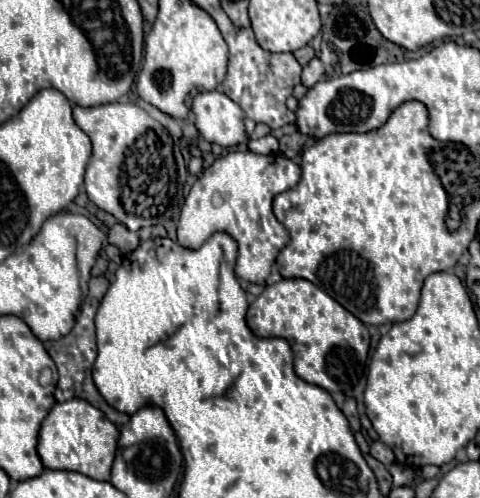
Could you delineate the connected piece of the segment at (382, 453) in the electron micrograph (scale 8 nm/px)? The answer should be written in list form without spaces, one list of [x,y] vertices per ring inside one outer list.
[[[373,442],[371,444],[371,448],[369,448],[369,454],[373,456],[373,458],[377,458],[381,464],[385,464],[385,466],[389,466],[389,464],[393,464],[395,462],[395,454],[391,452],[391,448],[387,448],[383,442]]]

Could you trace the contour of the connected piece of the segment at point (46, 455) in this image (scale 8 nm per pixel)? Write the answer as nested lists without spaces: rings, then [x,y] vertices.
[[[67,400],[63,404],[55,404],[43,420],[37,452],[45,468],[73,470],[93,480],[109,480],[117,450],[117,438],[117,426],[111,424],[97,408],[93,408],[85,400]]]

